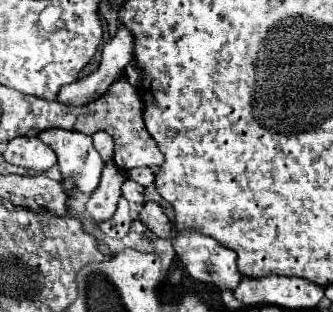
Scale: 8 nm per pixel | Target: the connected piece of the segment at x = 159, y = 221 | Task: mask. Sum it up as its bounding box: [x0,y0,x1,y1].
[139,201,173,237]

